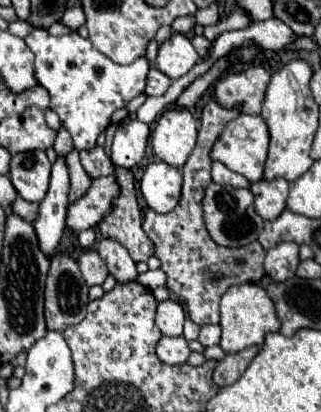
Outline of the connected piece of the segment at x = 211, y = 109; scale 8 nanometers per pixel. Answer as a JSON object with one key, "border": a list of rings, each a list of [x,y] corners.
{"border":[[[209,101],[205,105],[197,145],[183,167],[183,195],[179,205],[167,215],[159,215],[149,209],[143,219],[143,231],[155,243],[155,255],[161,261],[161,269],[167,273],[167,289],[171,289],[187,305],[191,321],[199,325],[219,323],[219,299],[231,285],[249,283],[249,281],[253,283],[265,275],[263,271],[265,251],[257,241],[245,247],[233,247],[233,249],[219,247],[207,235],[207,229],[203,223],[201,197],[207,185],[211,183],[209,151],[215,139],[221,135],[223,127],[237,115],[239,115],[237,109],[223,109],[219,107],[217,101]]]}

